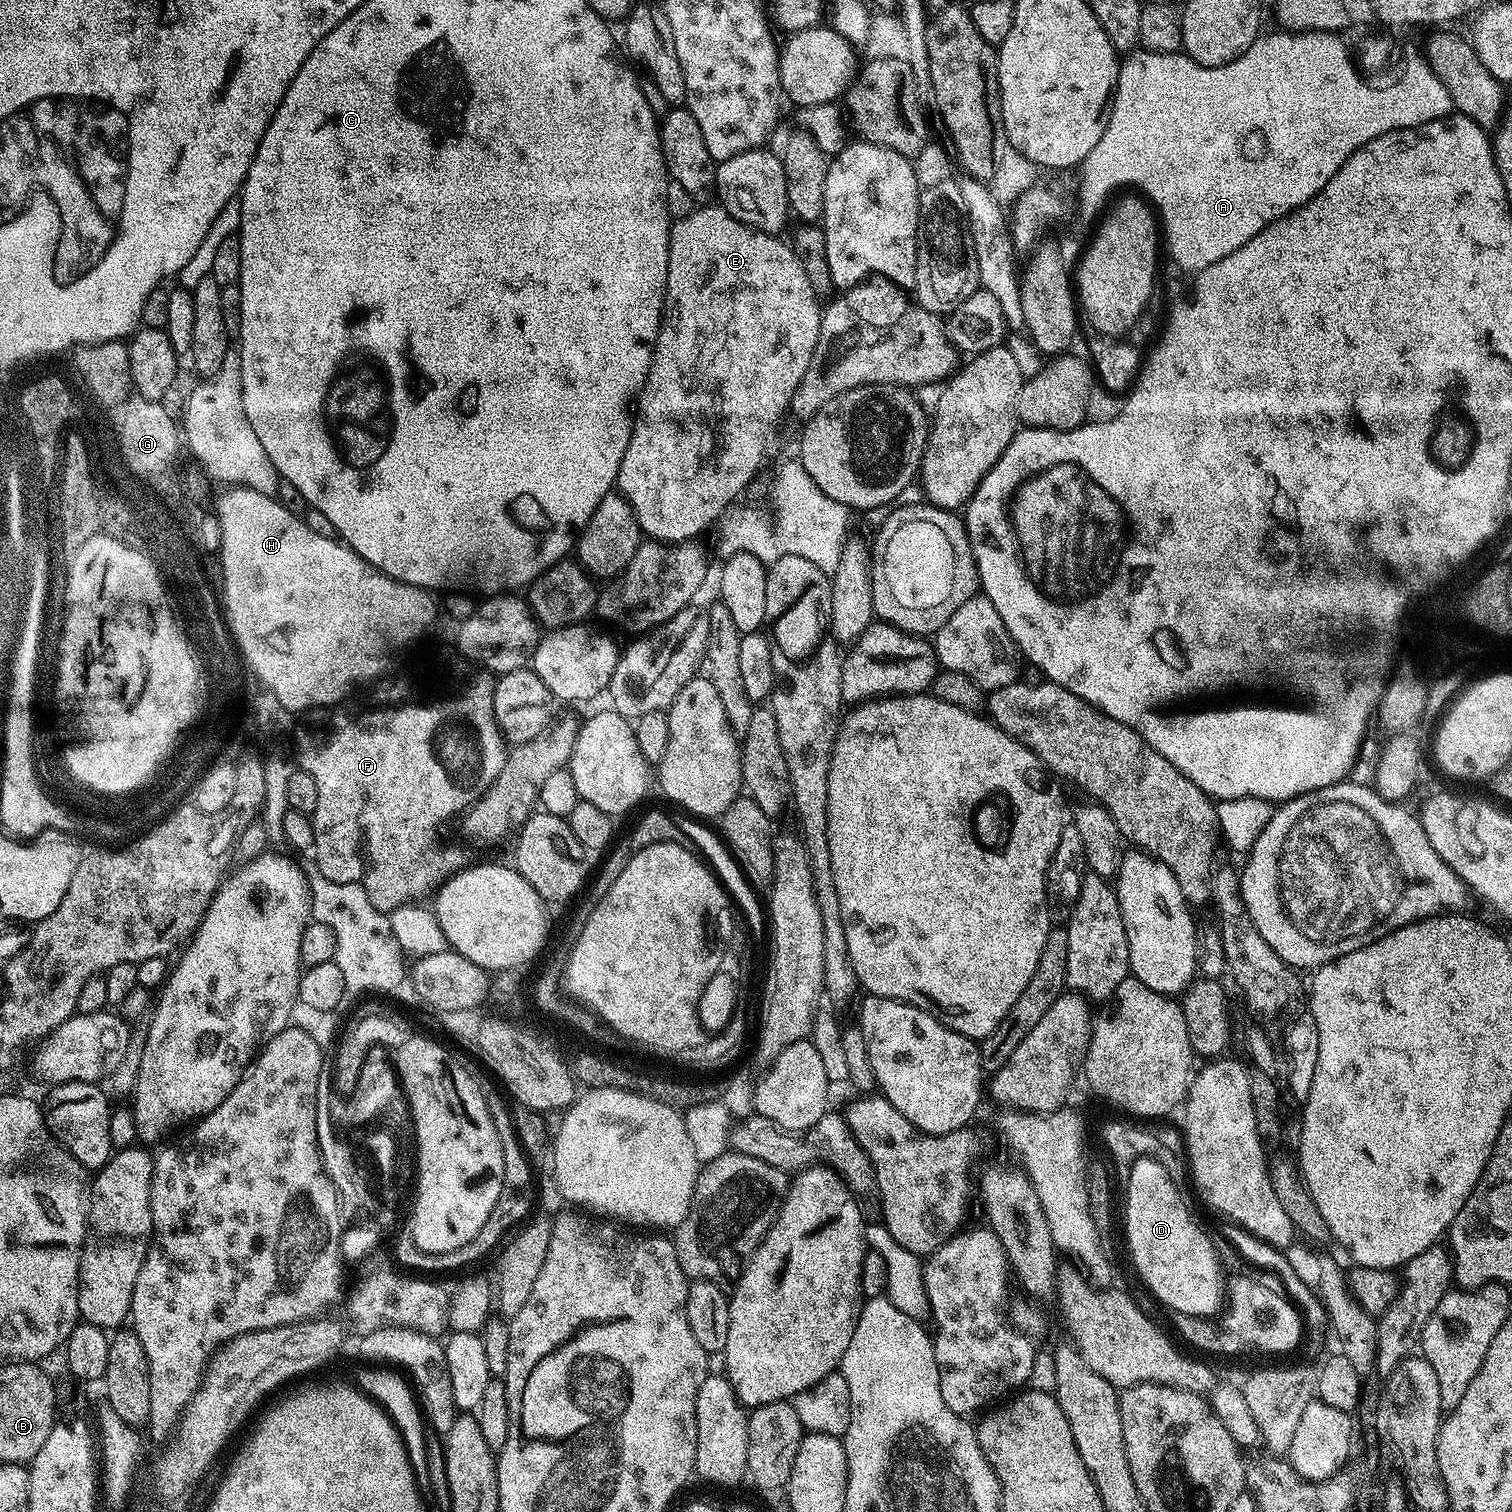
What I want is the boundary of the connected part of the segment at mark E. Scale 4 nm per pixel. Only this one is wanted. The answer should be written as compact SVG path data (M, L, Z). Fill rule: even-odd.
M700 206L686 218L675 221L668 234L668 273L664 306L666 319L660 325L660 336L656 339L656 351L652 354L652 368L638 397L638 415L634 420L634 431L626 454L622 454L622 466L618 466L616 488L625 496L640 523L640 531L645 537L661 542L692 542L715 525L720 517L737 503L736 495L751 482L764 460L768 439L780 424L784 412L789 411L794 390L802 382L818 342L818 330L822 315L818 293L812 288L802 262L796 256L791 243L780 241L779 235L759 232L749 224L735 220L722 206Z

